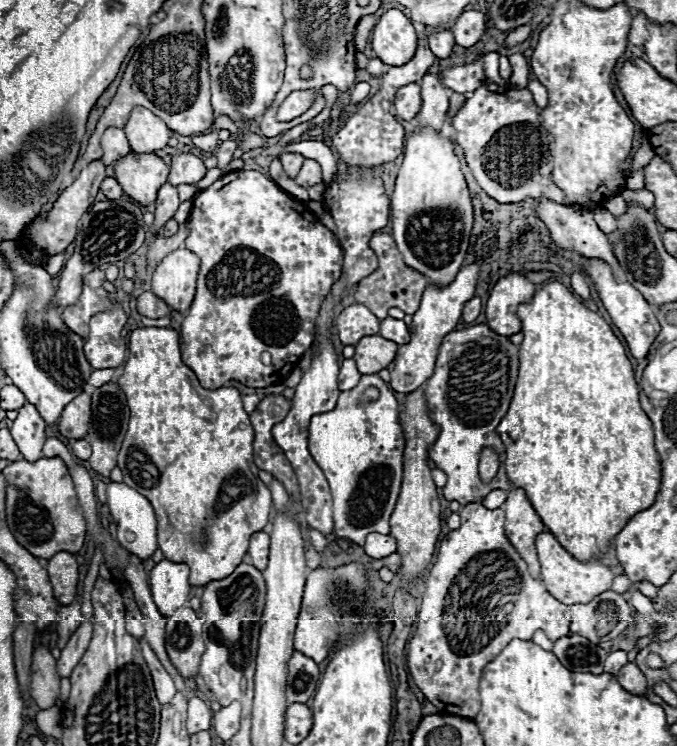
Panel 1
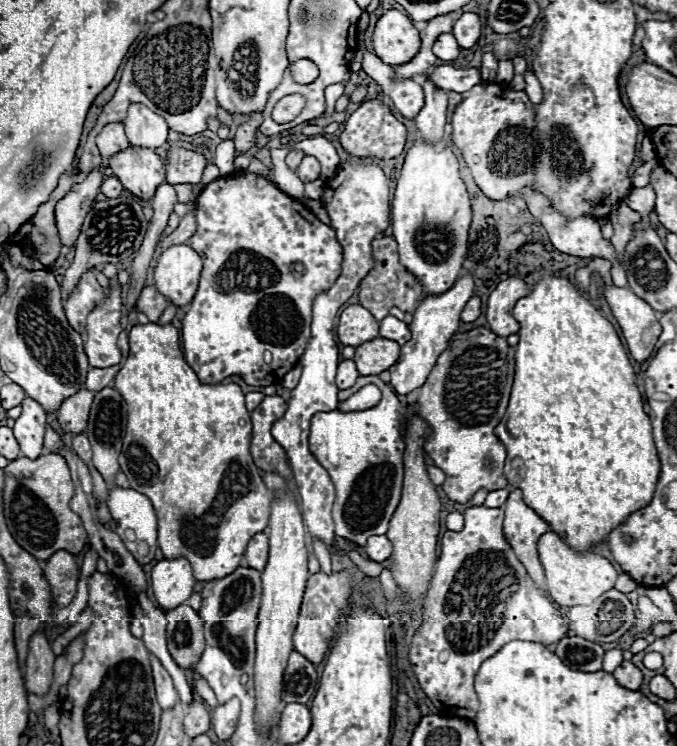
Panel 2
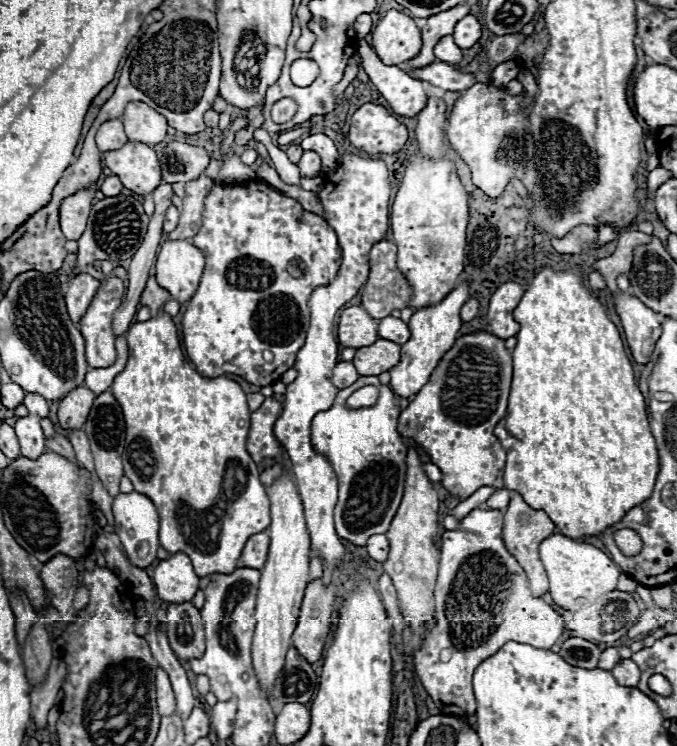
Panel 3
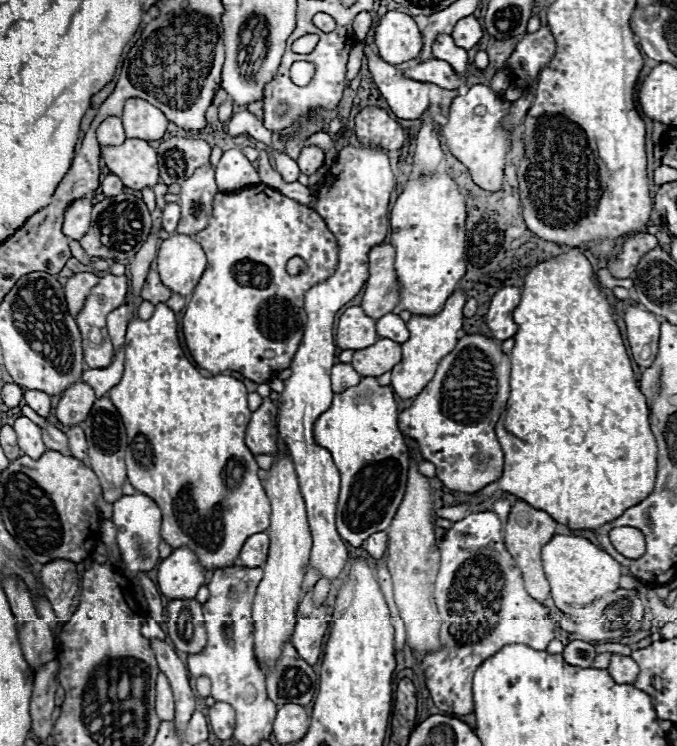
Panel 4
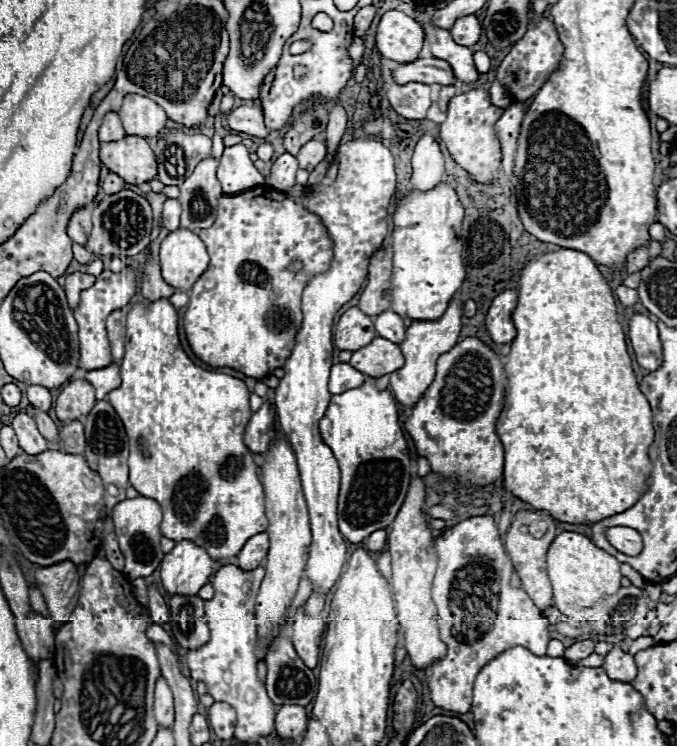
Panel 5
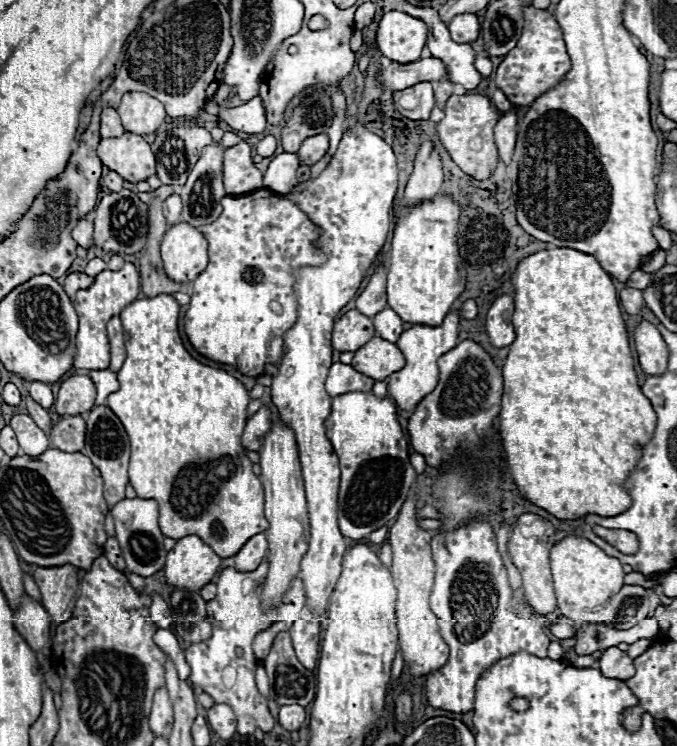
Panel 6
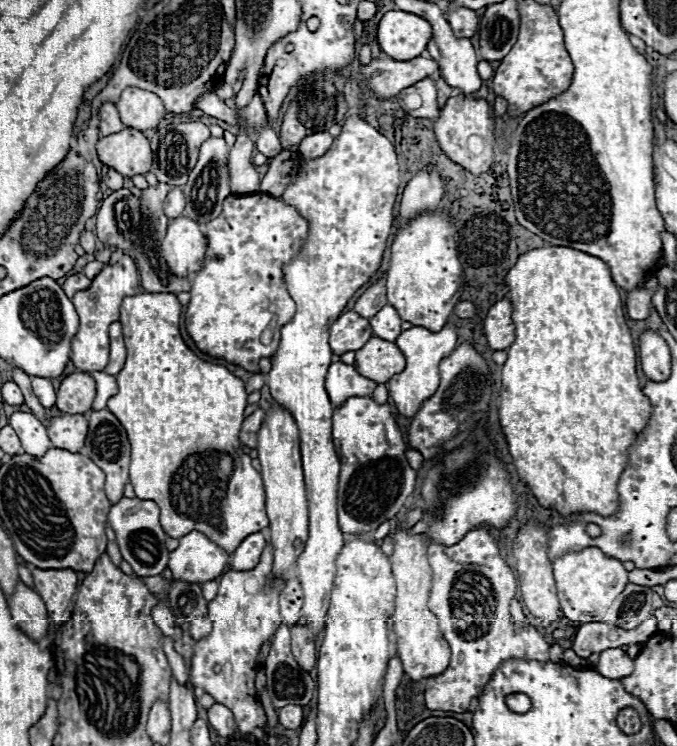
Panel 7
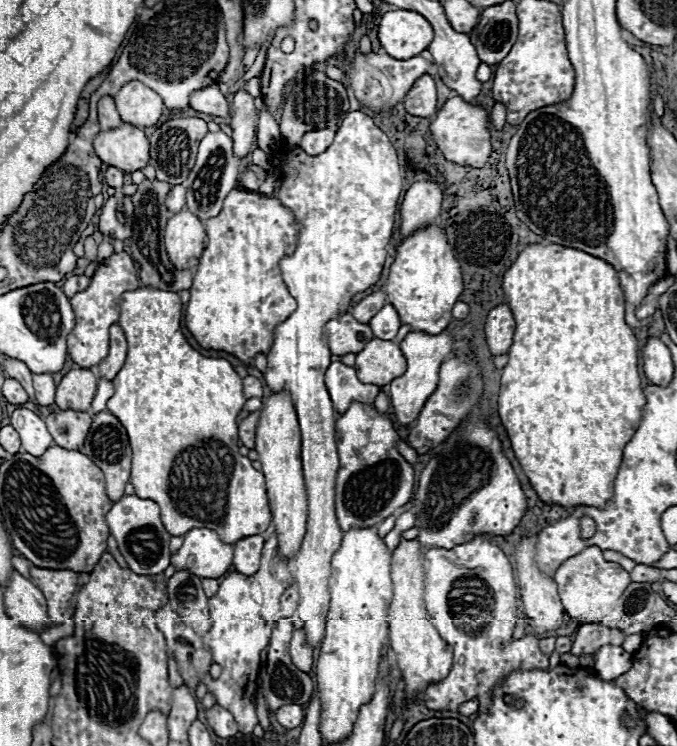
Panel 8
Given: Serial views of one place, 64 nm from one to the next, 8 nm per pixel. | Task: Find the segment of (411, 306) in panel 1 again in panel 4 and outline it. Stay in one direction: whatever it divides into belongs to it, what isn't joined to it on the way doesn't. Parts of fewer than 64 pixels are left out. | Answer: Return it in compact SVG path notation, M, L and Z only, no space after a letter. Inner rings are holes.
M378 244L370 250L370 278L360 306L374 320L392 312L400 304L400 284L394 272L394 256L396 252L390 244Z

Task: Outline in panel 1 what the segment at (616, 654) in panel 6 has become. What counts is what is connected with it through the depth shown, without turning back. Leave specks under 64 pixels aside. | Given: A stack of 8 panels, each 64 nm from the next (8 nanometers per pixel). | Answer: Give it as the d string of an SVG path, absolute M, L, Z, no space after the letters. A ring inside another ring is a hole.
M628 662L626 666L622 666L622 670L616 674L620 686L624 690L628 690L630 694L636 694L636 696L646 696L646 690L648 690L648 684L646 684L646 676L640 672L640 668L632 662Z

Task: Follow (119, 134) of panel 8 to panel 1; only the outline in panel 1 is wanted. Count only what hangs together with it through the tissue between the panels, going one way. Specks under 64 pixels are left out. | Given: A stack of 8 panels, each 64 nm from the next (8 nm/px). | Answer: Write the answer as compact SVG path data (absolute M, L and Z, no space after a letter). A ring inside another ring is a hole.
M126 154L114 164L114 178L122 190L142 206L156 202L158 188L166 184L168 166L156 154Z

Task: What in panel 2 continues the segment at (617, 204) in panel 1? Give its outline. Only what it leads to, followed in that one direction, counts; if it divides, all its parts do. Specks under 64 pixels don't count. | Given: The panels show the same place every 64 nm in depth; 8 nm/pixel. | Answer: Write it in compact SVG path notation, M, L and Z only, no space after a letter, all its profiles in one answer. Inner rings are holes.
M620 202L620 204L612 210L610 220L612 220L612 226L614 226L614 236L610 238L610 242L612 242L612 246L616 248L618 260L622 262L624 246L626 246L626 242L632 238L630 224L632 224L632 222L638 222L638 220L640 220L640 214L634 212L632 208L628 208L626 202Z

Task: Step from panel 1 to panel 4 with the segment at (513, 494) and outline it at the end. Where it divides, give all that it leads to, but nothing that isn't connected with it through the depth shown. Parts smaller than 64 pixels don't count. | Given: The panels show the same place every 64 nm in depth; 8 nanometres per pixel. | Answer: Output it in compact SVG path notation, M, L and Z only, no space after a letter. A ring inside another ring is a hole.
M516 500L516 504L512 506L508 520L504 524L504 542L508 552L512 554L512 558L516 560L516 564L520 566L522 574L524 574L524 582L526 582L526 590L532 598L536 598L538 602L544 602L550 594L550 586L546 580L546 574L542 570L542 546L556 534L556 522L542 510L532 508L530 504L526 504L524 500Z

